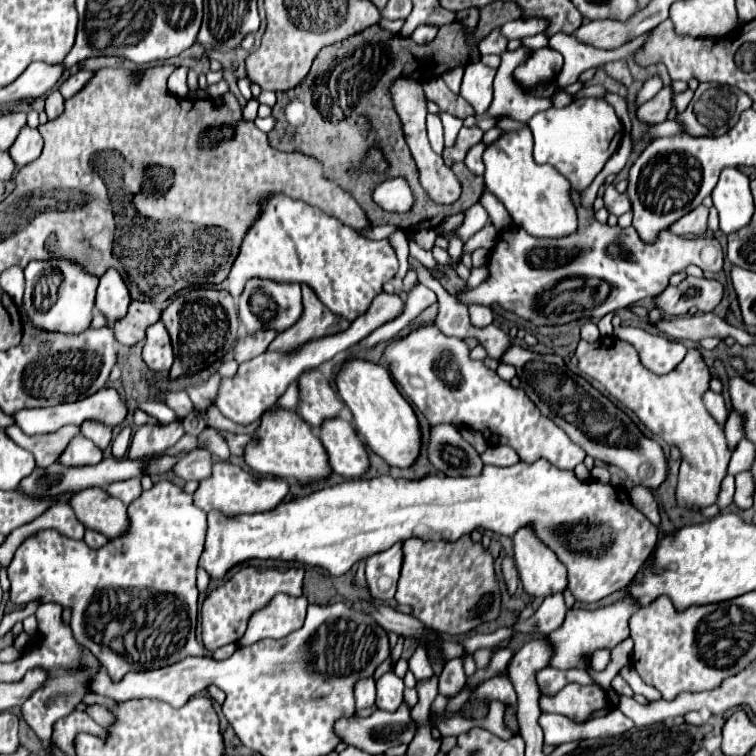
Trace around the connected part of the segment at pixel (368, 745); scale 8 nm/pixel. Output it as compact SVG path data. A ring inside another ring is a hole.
M403 703L395 713L375 711L367 719L341 719L335 723L335 733L347 745L379 755L391 747L409 745L415 737L415 721L411 719L411 707Z

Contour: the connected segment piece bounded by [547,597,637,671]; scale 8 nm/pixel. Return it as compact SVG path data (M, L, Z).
M623 597L621 601L601 607L601 609L595 609L595 611L569 609L563 627L547 635L547 639L551 643L549 667L561 669L561 671L569 671L569 669L585 671L587 665L591 663L595 651L599 651L599 649L611 651L613 647L617 647L621 641L625 641L629 637L629 617L635 611L637 611L637 603L631 597Z

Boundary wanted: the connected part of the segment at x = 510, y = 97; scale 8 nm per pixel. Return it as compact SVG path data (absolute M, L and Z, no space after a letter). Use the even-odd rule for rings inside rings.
M519 47L517 51L509 53L505 51L501 55L501 65L495 75L495 99L487 111L487 117L491 119L515 119L527 123L535 113L545 111L551 107L551 99L539 99L525 95L515 81L511 81L513 69L527 57L529 49Z

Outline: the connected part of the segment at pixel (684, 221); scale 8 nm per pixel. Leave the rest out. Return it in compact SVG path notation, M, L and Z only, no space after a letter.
M699 205L699 209L693 209L685 217L681 217L675 225L671 225L671 233L703 237L707 235L707 217L709 217L709 209L705 205Z

